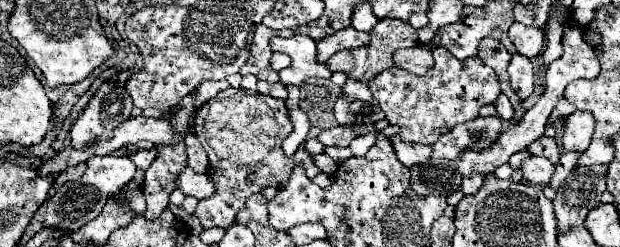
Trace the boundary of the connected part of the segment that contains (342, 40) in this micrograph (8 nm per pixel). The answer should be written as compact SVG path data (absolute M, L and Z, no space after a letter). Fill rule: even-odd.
M344 28L324 40L318 42L318 54L316 54L316 62L326 64L330 60L330 56L338 50L350 50L350 48L364 48L370 42L370 34L368 32L358 32L356 28Z

